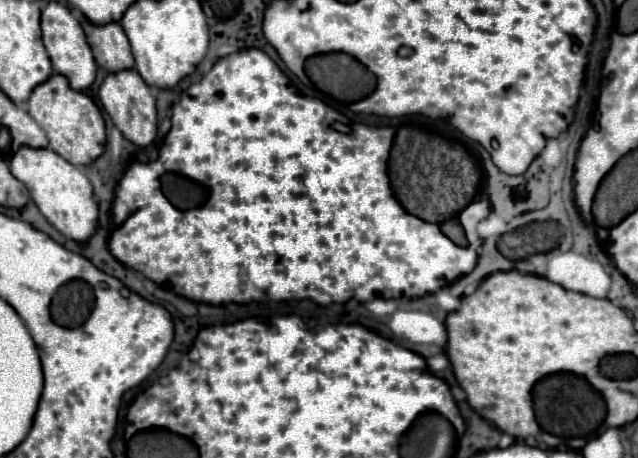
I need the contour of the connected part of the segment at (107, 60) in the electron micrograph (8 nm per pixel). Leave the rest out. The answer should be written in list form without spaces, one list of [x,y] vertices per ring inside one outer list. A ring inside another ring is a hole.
[[[84,19],[82,27],[98,65],[102,65],[110,73],[134,67],[128,37],[120,23],[112,21],[106,25],[94,25],[88,19]]]

